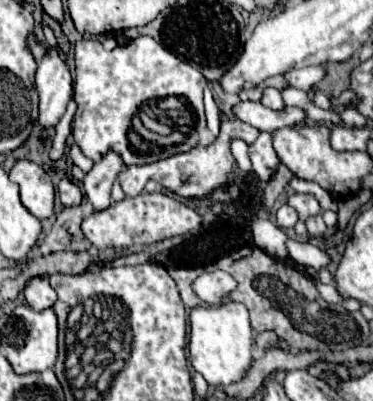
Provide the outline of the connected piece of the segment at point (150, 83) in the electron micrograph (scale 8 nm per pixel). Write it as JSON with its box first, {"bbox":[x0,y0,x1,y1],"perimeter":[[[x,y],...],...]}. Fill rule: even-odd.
{"bbox":[72,36,208,166],"perimeter":[[[140,36],[136,40],[130,40],[127,44],[114,48],[112,52],[106,52],[100,40],[80,40],[74,46],[74,66],[76,66],[74,98],[78,102],[78,110],[74,114],[72,134],[74,134],[74,142],[80,146],[84,156],[88,156],[94,162],[100,162],[100,158],[104,158],[110,150],[114,150],[116,154],[120,154],[126,166],[134,166],[190,150],[184,146],[172,148],[170,152],[166,148],[160,148],[156,156],[152,154],[144,156],[142,150],[132,148],[130,144],[130,150],[134,152],[130,154],[128,130],[130,130],[130,120],[138,112],[140,104],[144,104],[150,98],[164,98],[164,96],[186,98],[202,116],[202,90],[208,82],[196,68],[182,62],[168,50],[164,50],[150,36]]]}

